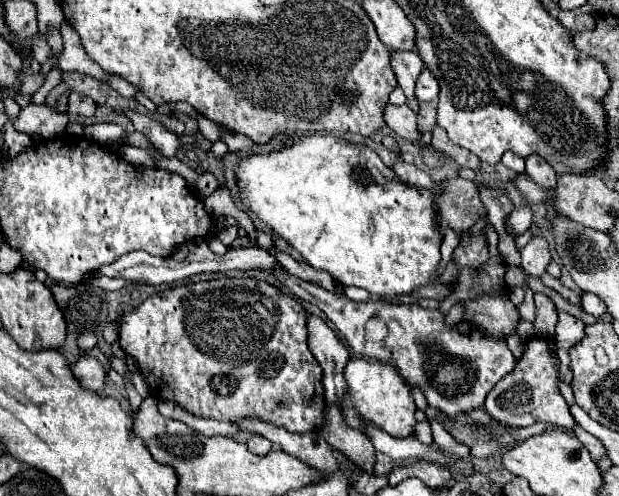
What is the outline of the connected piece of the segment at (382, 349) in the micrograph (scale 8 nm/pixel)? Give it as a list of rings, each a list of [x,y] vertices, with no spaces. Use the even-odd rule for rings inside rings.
[[[204,239],[188,243],[188,257],[184,261],[174,261],[172,257],[152,257],[146,251],[134,251],[122,255],[110,265],[110,277],[122,277],[130,283],[162,285],[176,283],[198,273],[226,273],[226,271],[244,271],[272,277],[284,285],[292,295],[302,301],[308,301],[322,309],[326,317],[338,327],[342,337],[350,343],[352,351],[360,357],[370,357],[382,363],[394,365],[400,377],[406,383],[412,383],[422,389],[430,407],[438,409],[446,417],[456,417],[460,413],[474,411],[484,405],[486,395],[494,385],[514,371],[516,359],[512,357],[506,341],[486,341],[478,329],[472,325],[444,325],[444,315],[436,309],[422,309],[418,305],[392,305],[384,299],[370,299],[368,303],[354,303],[346,295],[328,293],[312,283],[298,279],[288,273],[274,255],[260,247],[246,249],[228,249],[226,255],[216,255]]]

